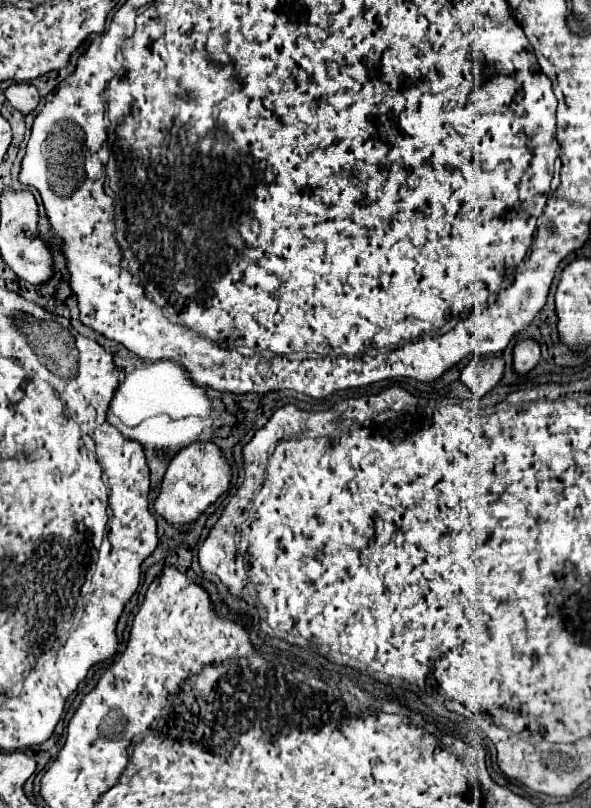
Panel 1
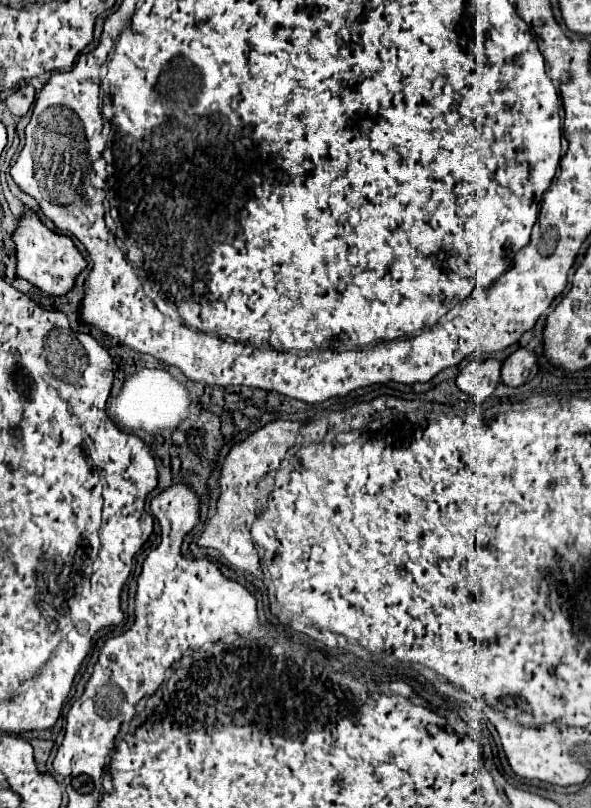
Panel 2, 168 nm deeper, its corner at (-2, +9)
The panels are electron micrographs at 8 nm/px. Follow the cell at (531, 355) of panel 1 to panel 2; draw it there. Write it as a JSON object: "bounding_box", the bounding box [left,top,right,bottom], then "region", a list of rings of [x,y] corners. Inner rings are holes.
{"bounding_box":[501,347,539,387],"region":[[[521,347],[503,361],[501,379],[505,381],[505,385],[517,387],[531,381],[537,375],[537,371],[539,371],[539,363],[535,351]]]}

